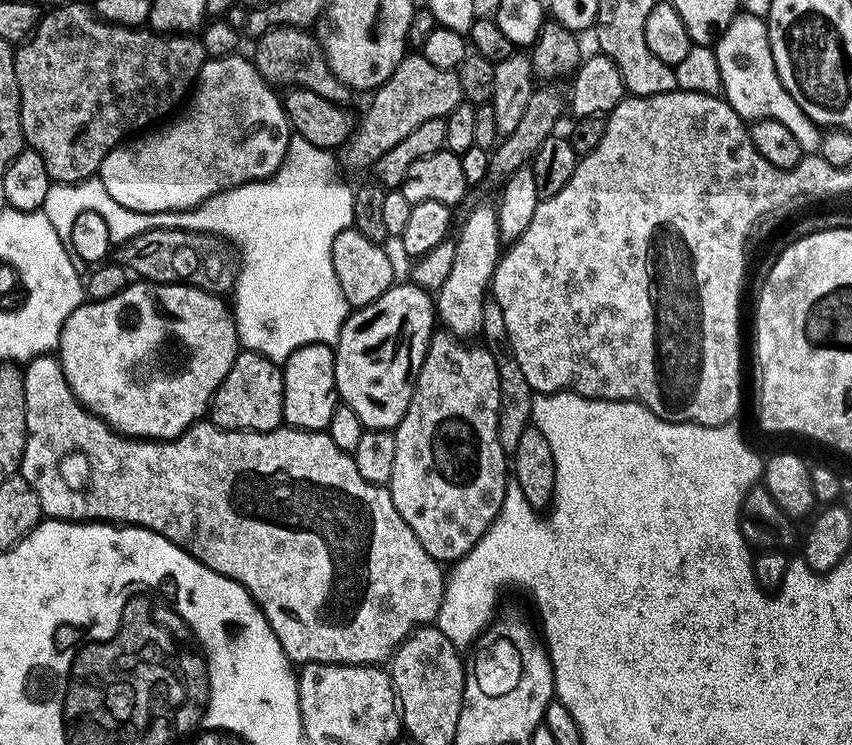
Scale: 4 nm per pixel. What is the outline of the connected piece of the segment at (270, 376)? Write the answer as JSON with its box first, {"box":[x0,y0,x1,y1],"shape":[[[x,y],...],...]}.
{"box":[211,350,285,432],"shape":[[[241,350],[236,353],[230,374],[222,378],[218,390],[212,395],[211,423],[222,430],[235,432],[269,432],[285,423],[283,416],[284,369],[279,363],[257,352]]]}

